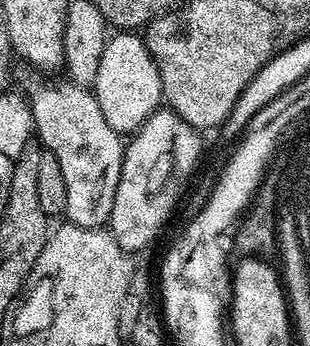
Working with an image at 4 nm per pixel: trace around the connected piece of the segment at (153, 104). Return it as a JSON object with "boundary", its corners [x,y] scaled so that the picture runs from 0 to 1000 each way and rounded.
{"boundary":[[[374,95],[352,110],[348,127],[329,142],[303,272],[355,373],[390,384],[448,379],[455,361],[510,318],[529,272],[523,234],[510,188],[448,98]]]}

